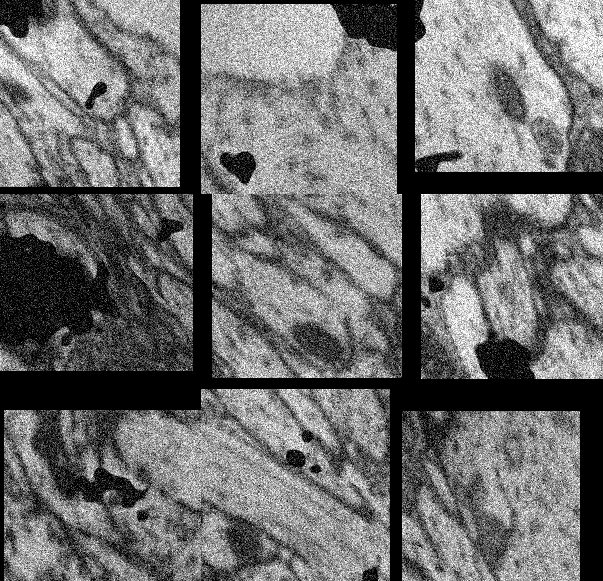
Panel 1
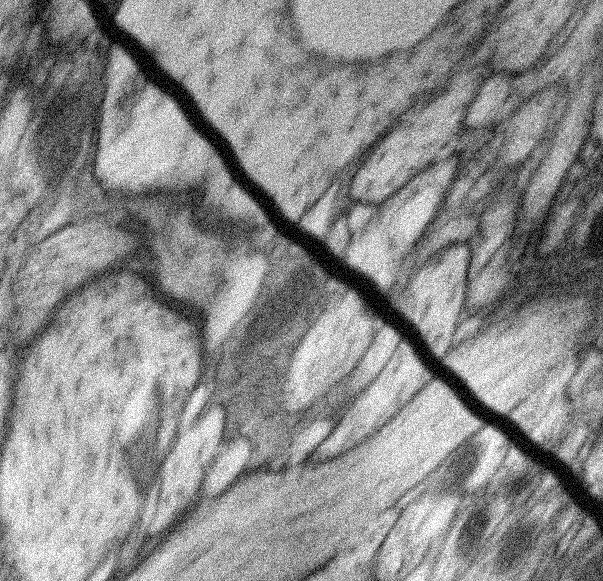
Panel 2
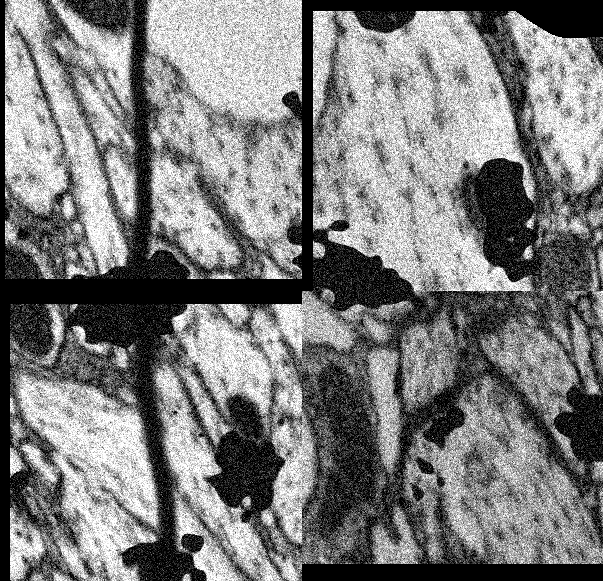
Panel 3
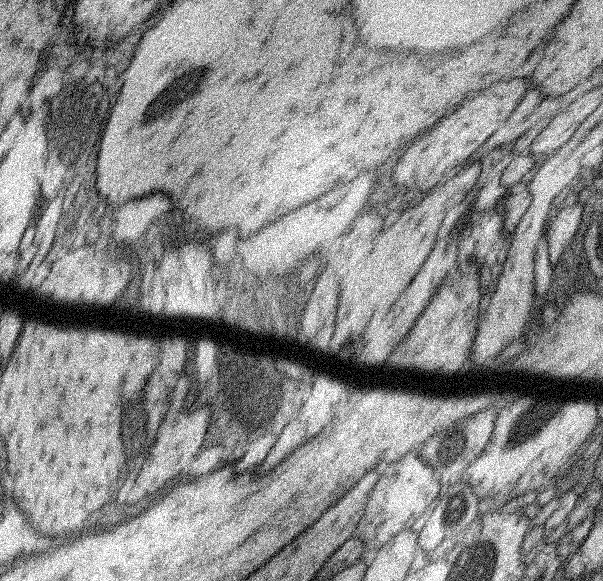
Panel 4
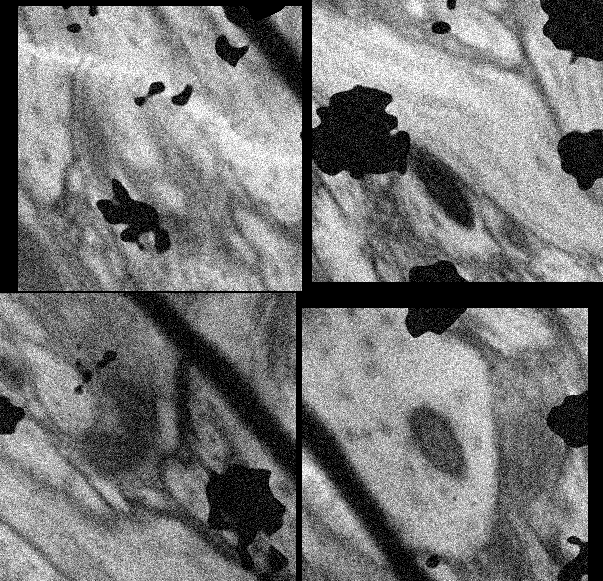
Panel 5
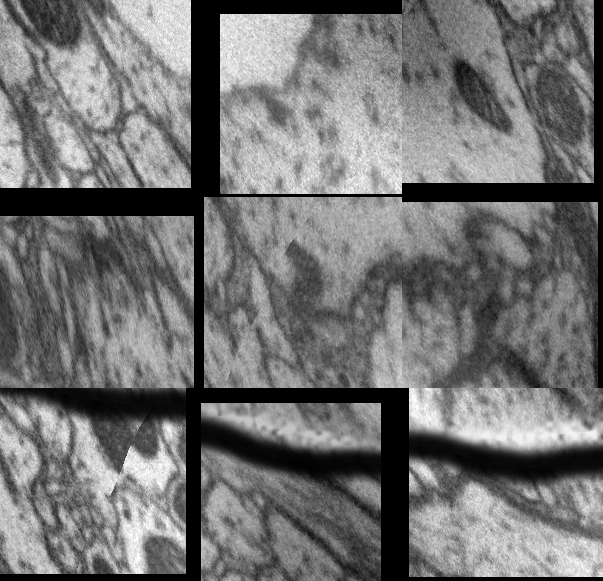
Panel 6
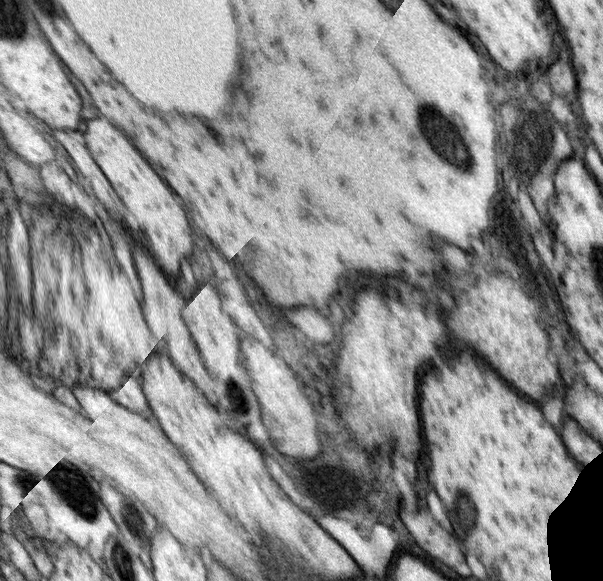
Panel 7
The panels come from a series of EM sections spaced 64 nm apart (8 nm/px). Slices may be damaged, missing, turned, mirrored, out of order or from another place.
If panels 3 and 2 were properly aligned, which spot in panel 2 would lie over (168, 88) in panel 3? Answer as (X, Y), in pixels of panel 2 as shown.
(465, 21)

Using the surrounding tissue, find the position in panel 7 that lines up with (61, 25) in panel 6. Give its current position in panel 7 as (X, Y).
(4, 19)

